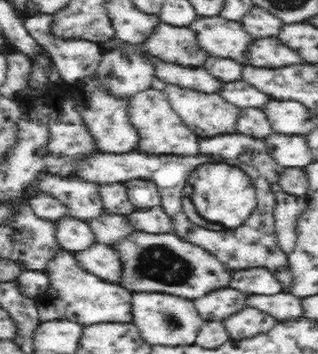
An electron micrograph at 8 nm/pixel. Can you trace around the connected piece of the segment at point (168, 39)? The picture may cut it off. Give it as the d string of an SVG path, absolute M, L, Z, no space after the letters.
M161 22L144 47L160 60L184 67L198 68L206 64L209 55L198 45L197 32L190 27L179 27Z

